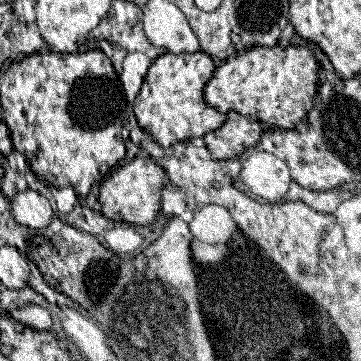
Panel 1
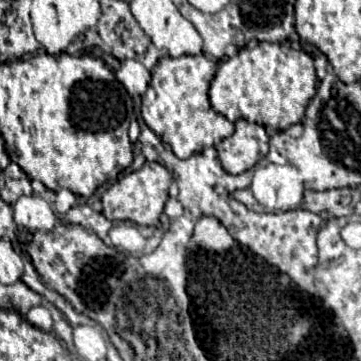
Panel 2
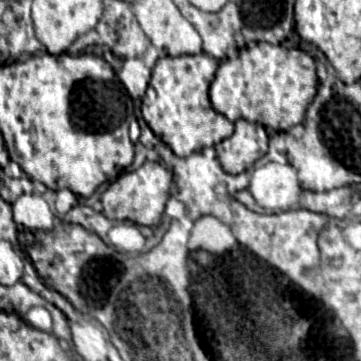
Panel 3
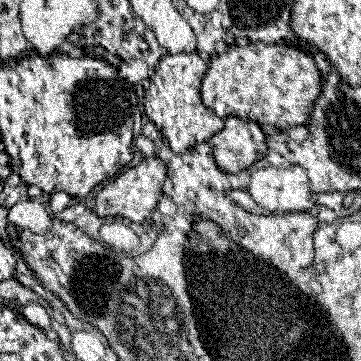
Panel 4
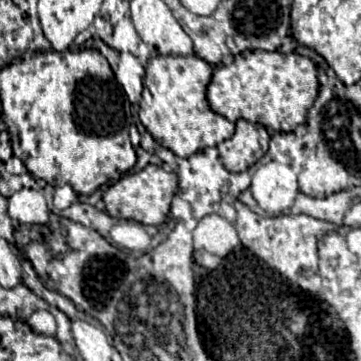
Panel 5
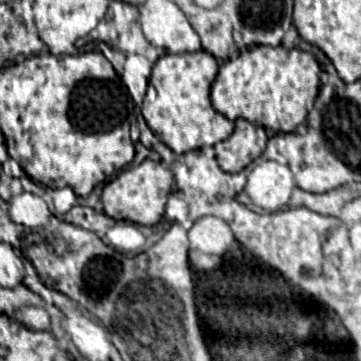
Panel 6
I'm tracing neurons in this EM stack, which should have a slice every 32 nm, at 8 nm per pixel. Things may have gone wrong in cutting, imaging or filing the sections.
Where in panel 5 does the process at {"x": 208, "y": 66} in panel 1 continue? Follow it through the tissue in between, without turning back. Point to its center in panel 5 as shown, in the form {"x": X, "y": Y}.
{"x": 181, "y": 119}

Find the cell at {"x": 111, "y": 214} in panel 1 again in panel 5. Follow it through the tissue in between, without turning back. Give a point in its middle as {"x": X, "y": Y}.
{"x": 143, "y": 196}

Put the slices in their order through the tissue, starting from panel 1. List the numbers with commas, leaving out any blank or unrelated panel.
1, 6, 5, 3, 2, 4

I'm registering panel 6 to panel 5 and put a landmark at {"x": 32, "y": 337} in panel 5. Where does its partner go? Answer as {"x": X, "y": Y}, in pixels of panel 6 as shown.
{"x": 27, "y": 332}

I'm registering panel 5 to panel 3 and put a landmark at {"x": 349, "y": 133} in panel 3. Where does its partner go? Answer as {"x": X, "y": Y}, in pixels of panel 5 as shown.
{"x": 350, "y": 133}

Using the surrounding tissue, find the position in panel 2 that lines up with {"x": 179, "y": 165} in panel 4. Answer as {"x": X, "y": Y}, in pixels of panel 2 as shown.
{"x": 185, "y": 170}

